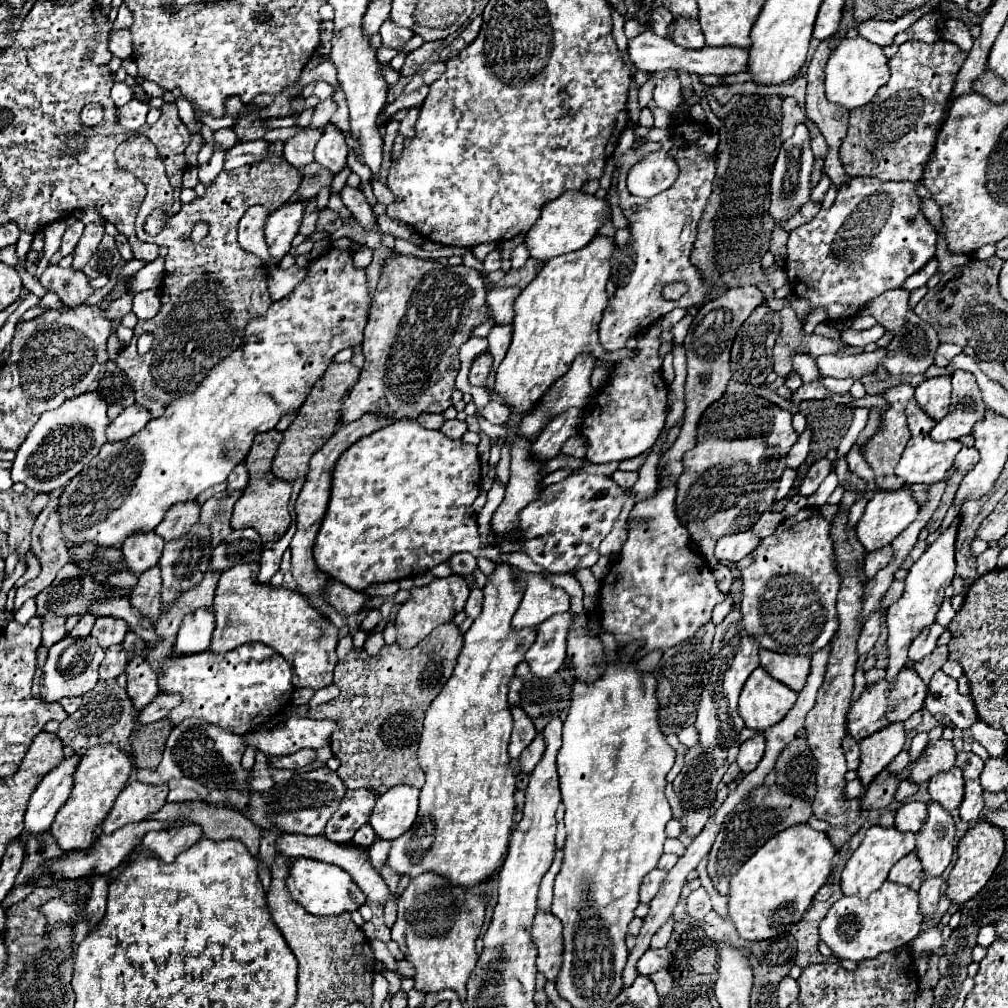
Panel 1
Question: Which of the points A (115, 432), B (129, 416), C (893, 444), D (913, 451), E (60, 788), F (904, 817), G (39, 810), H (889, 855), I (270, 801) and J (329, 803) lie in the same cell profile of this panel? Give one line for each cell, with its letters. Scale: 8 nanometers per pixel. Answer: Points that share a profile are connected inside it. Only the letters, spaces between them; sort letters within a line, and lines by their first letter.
A B
C
D
E G
F
H
I J

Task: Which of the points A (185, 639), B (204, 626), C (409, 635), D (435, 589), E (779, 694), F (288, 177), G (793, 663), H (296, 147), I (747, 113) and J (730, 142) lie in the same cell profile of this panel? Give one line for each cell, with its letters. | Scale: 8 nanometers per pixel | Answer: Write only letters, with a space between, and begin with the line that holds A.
A B
C D
E
F
G
H
I J

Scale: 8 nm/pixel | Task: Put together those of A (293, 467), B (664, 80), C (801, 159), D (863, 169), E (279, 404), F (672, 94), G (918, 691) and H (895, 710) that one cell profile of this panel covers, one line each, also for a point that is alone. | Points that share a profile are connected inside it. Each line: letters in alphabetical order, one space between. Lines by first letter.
A
B F
C
D
E
G H

